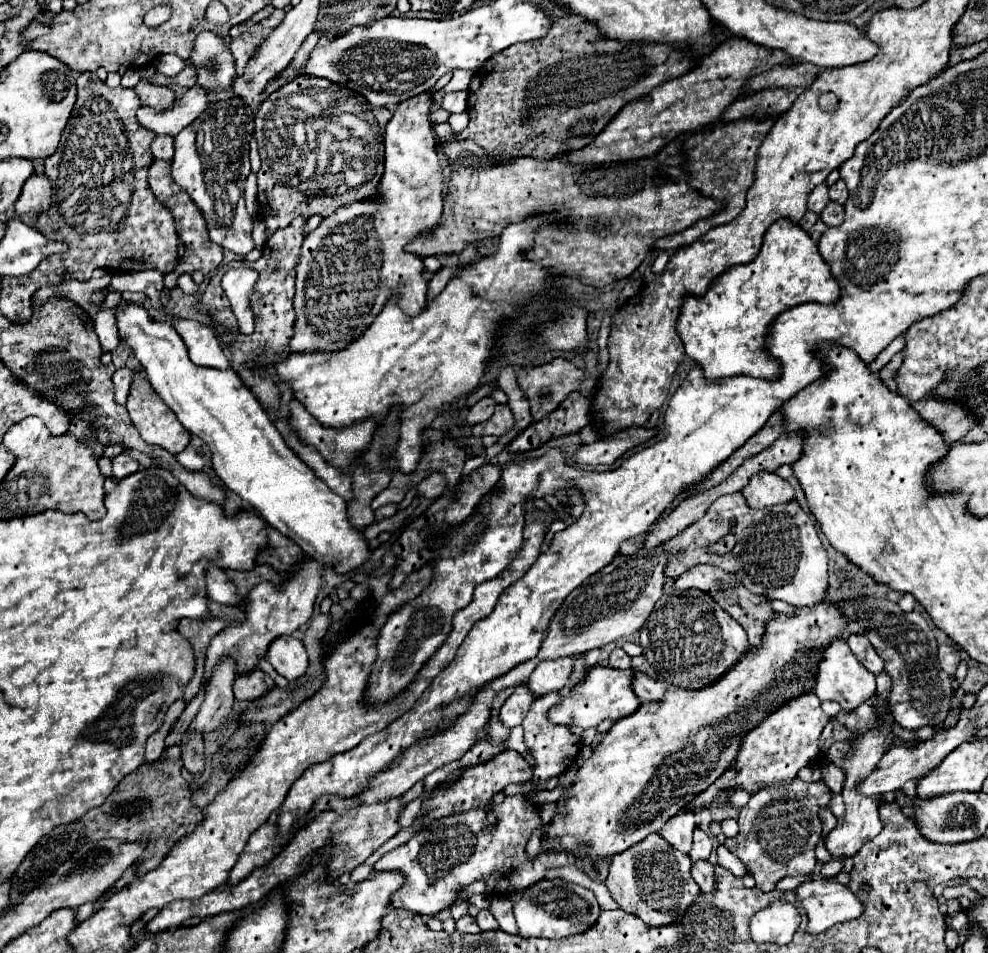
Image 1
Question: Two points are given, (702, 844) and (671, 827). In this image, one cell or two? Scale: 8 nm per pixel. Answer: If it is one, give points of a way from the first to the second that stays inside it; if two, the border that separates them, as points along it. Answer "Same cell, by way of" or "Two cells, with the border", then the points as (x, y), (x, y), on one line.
Two cells, with the border (689, 853), (693, 845), (693, 832), (695, 831), (696, 827)

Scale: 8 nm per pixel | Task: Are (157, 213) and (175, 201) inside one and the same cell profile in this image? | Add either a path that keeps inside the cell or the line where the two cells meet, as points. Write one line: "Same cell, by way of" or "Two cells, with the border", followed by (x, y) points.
Two cells, with the border (154, 159), (148, 171), (148, 183), (157, 200), (164, 204), (176, 218), (178, 234), (176, 266), (173, 271), (165, 274)

